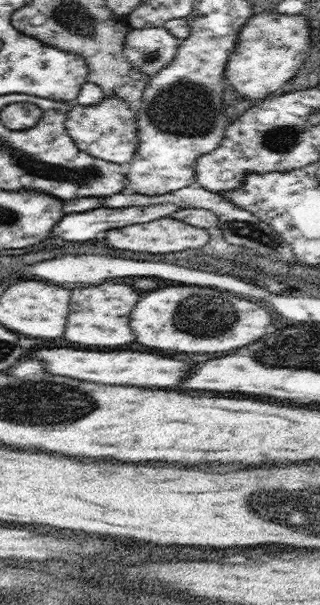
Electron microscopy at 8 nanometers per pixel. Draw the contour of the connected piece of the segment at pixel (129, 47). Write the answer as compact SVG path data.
M164 27L132 29L124 42L124 55L151 78L174 59L178 51L176 39Z

